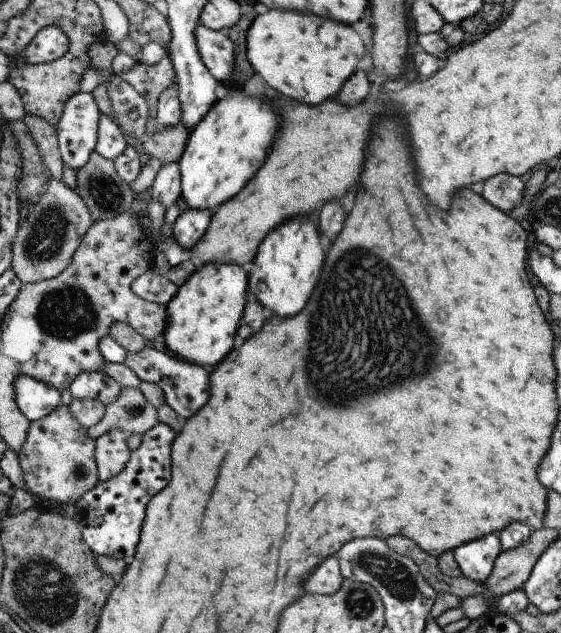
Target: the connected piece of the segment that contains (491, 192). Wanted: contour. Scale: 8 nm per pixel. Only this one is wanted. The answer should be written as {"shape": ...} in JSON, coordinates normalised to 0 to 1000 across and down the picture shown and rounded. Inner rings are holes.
{"shape":[[[895,273],[859,292],[859,308],[866,318],[873,318],[881,327],[895,330],[913,344],[913,333],[938,319],[936,295],[927,278],[913,280],[906,273]]]}

